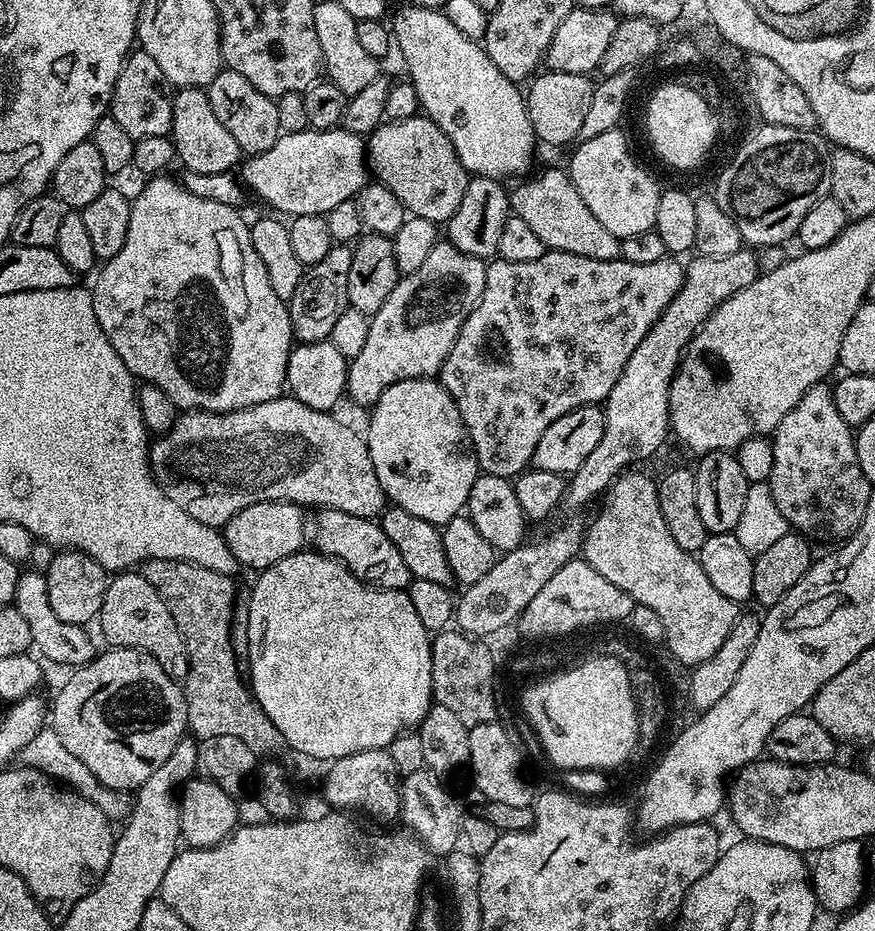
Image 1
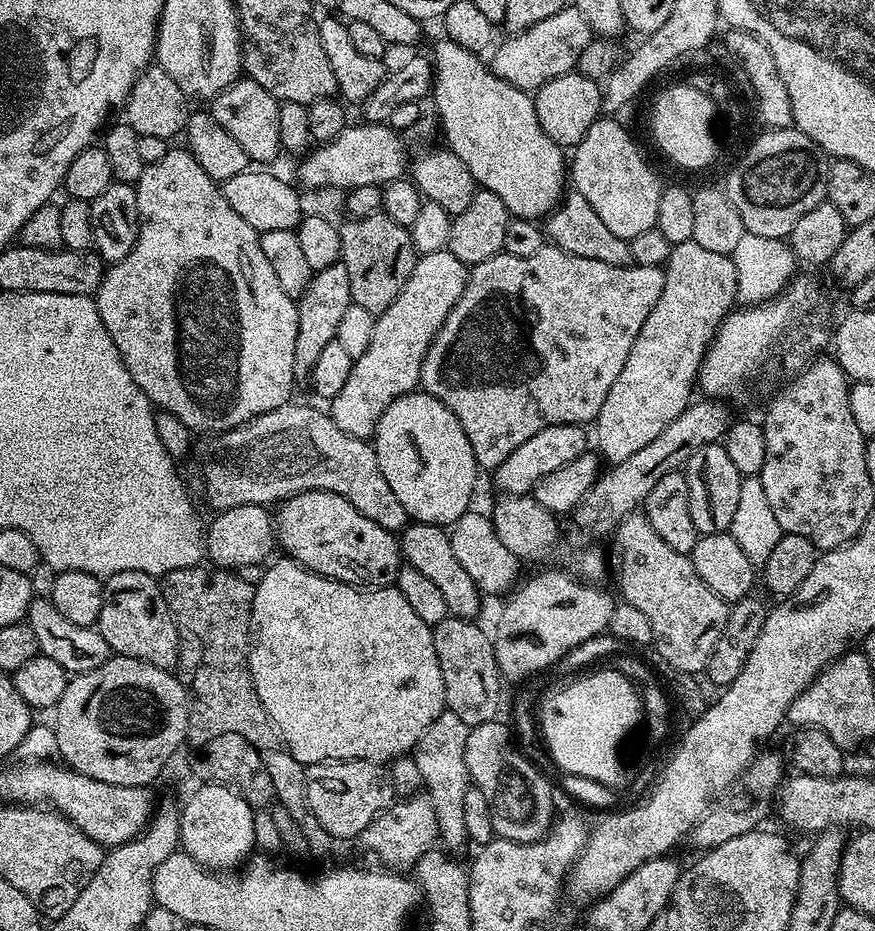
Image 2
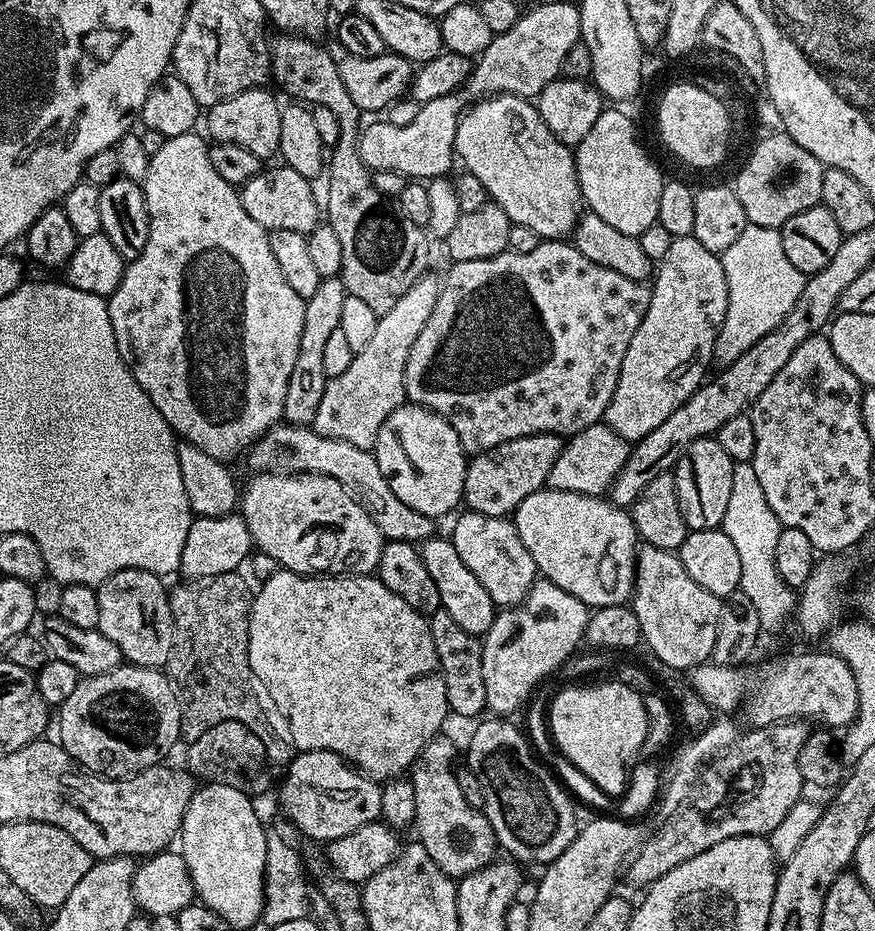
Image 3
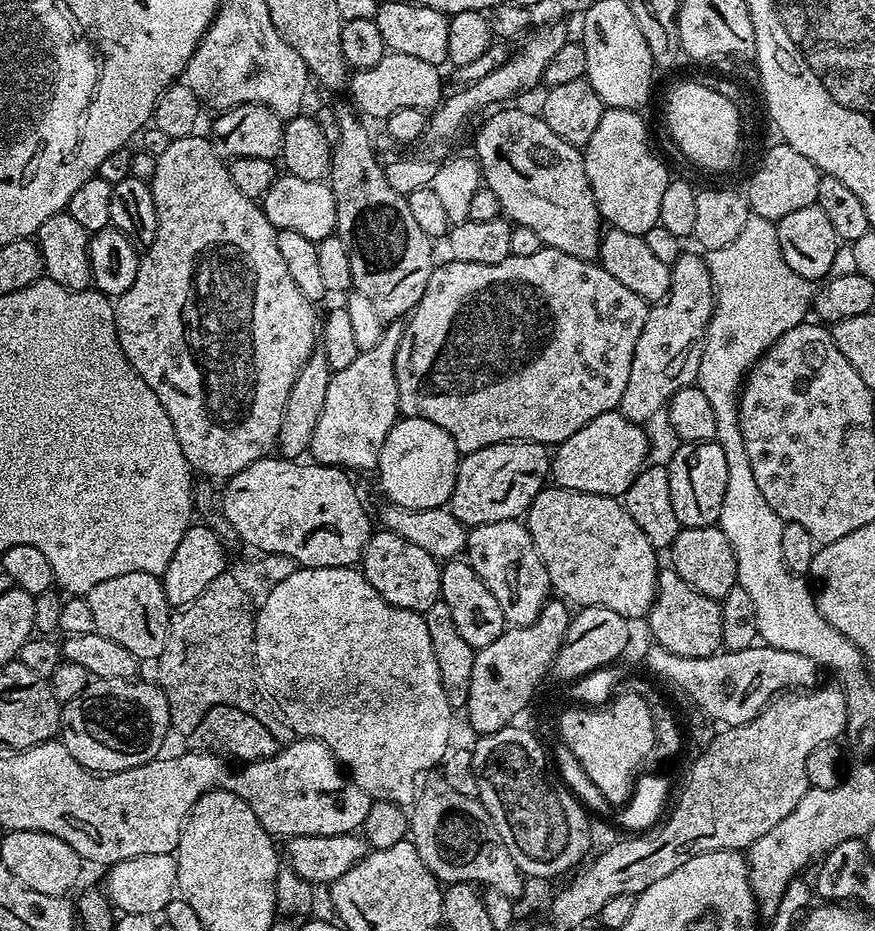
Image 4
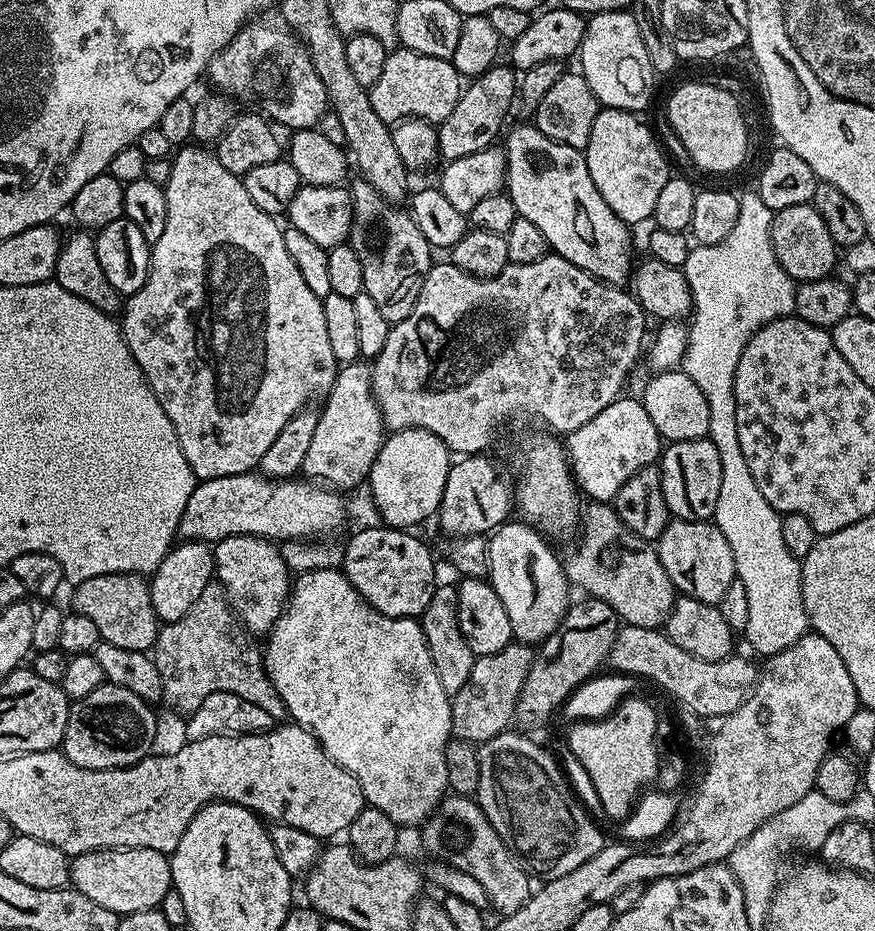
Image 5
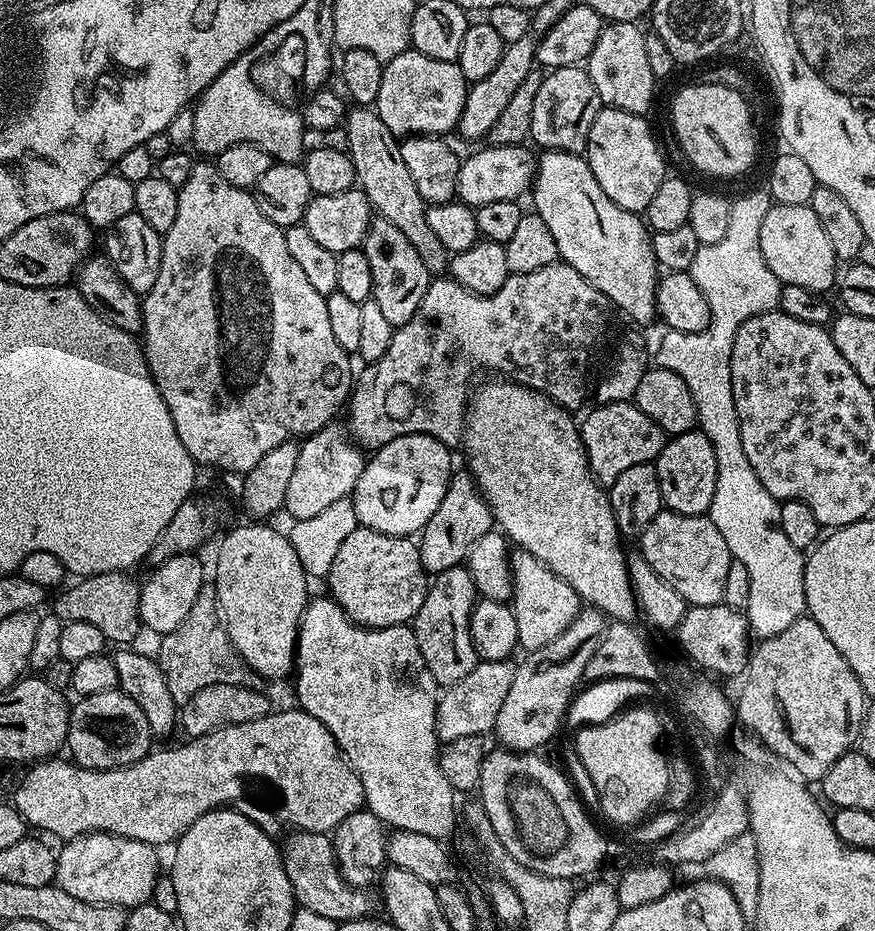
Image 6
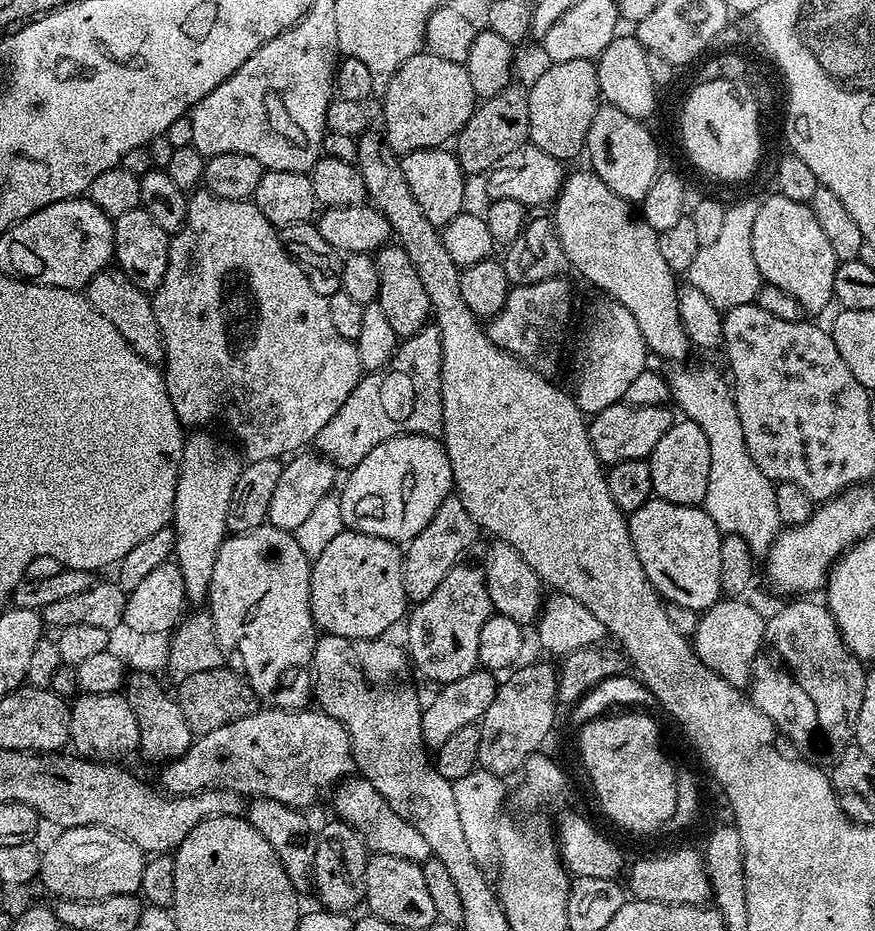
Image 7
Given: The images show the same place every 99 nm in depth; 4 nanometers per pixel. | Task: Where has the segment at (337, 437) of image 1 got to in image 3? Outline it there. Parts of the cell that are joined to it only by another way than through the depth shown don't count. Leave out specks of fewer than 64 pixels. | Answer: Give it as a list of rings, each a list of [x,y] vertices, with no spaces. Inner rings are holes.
[[[281,422],[275,424],[270,431],[257,440],[246,453],[248,464],[253,473],[273,472],[297,476],[298,474],[318,474],[329,476],[338,482],[355,498],[370,514],[374,526],[384,535],[385,541],[404,540],[407,544],[419,545],[425,540],[433,539],[433,517],[418,514],[418,510],[410,510],[394,490],[386,482],[382,470],[378,470],[375,455],[367,448],[350,446],[350,442],[342,442],[334,438],[326,438],[318,434],[316,429],[303,424]]]

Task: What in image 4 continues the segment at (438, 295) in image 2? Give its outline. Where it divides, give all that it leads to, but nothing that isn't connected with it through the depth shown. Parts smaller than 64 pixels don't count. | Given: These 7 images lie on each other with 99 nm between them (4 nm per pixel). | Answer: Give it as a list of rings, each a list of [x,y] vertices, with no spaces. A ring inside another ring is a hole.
[[[392,322],[385,327],[382,338],[378,338],[378,346],[370,346],[370,350],[360,352],[346,370],[333,372],[330,386],[326,390],[326,402],[322,406],[322,418],[318,418],[318,426],[314,426],[314,438],[310,456],[317,464],[330,464],[333,468],[343,468],[364,472],[367,468],[375,469],[380,462],[380,451],[386,442],[386,434],[390,434],[392,427],[400,416],[398,402],[398,382],[394,374],[394,358],[396,348],[404,333],[404,324]]]

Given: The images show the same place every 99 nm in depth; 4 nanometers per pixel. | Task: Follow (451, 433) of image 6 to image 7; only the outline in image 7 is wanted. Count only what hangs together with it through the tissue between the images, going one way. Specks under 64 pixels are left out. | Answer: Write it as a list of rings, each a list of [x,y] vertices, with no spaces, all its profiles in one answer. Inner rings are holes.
[[[564,278],[517,284],[509,291],[506,306],[487,325],[486,331],[497,344],[535,372],[551,377],[560,368],[564,356],[564,339],[572,324],[572,288]],[[426,326],[418,334],[407,337],[397,347],[396,355],[386,368],[361,375],[350,398],[342,402],[342,410],[338,410],[338,414],[318,430],[315,451],[328,457],[337,469],[351,470],[366,458],[366,454],[370,454],[370,450],[374,450],[374,446],[382,446],[382,442],[395,436],[439,437],[444,430],[443,362],[443,342],[438,327]]]

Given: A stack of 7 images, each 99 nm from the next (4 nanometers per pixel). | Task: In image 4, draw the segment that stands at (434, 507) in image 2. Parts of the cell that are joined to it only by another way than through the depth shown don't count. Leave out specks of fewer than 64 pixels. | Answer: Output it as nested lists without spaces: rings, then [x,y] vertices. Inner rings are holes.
[[[405,416],[397,419],[396,425],[386,434],[386,442],[380,451],[380,462],[378,473],[380,472],[380,488],[385,492],[387,499],[393,504],[403,508],[413,508],[414,510],[426,510],[427,508],[442,508],[451,501],[454,482],[456,481],[456,465],[458,463],[458,453],[454,438],[442,430],[442,426],[434,426],[426,418],[414,418]]]

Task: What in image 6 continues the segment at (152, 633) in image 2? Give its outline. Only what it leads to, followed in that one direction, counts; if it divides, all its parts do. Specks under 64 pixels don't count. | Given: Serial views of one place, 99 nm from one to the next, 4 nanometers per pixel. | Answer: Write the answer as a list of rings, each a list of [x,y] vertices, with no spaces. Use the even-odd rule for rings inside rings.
[[[123,571],[94,574],[77,579],[72,582],[76,584],[69,583],[63,590],[55,593],[56,601],[53,602],[51,611],[65,622],[90,622],[98,630],[102,630],[105,641],[112,643],[113,640],[116,646],[131,645],[132,639],[142,632],[142,625],[140,584],[128,576],[131,575]]]

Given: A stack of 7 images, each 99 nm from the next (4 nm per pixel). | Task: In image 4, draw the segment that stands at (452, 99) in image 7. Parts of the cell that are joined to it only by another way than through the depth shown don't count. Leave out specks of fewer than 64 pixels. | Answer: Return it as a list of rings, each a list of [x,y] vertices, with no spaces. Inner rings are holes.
[[[388,52],[382,62],[378,62],[378,66],[353,71],[346,88],[347,91],[352,91],[351,103],[365,117],[373,116],[374,119],[384,122],[390,114],[394,114],[394,110],[439,108],[446,92],[446,87],[444,88],[443,82],[440,81],[440,72],[441,69],[437,65],[422,62],[422,58],[410,58],[410,54]]]

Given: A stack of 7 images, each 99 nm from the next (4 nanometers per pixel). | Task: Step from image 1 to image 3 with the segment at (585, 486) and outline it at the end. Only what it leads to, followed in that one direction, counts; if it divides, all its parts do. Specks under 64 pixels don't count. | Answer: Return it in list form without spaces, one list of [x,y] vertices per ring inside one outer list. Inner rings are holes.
[[[694,235],[678,236],[670,242],[670,250],[666,253],[666,258],[662,258],[655,265],[654,279],[651,281],[650,287],[652,289],[650,306],[646,310],[638,330],[634,330],[634,338],[630,338],[630,346],[626,346],[626,358],[622,358],[622,370],[618,374],[618,386],[604,411],[603,423],[607,424],[610,430],[614,430],[614,434],[618,434],[623,440],[629,442],[646,438],[646,434],[650,434],[650,430],[658,430],[658,426],[662,426],[662,422],[666,422],[666,418],[670,418],[670,414],[674,414],[674,410],[678,410],[678,406],[685,404],[699,390],[700,385],[705,383],[706,377],[709,375],[708,364],[713,363],[714,342],[718,338],[720,327],[726,318],[726,306],[728,305],[728,287],[726,286],[723,259],[717,253],[706,250],[706,246],[702,246],[702,242],[698,242],[698,238]]]

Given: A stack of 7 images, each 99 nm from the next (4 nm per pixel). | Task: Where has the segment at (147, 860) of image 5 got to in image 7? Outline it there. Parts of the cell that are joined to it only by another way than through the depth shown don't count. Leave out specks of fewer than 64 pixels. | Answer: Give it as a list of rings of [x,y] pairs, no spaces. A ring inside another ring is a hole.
[[[94,824],[81,828],[65,828],[59,835],[48,849],[43,849],[38,877],[39,883],[44,883],[53,892],[53,897],[62,900],[101,900],[118,894],[140,892],[146,856],[138,845],[131,844],[119,832],[111,832],[109,828],[98,828]]]

